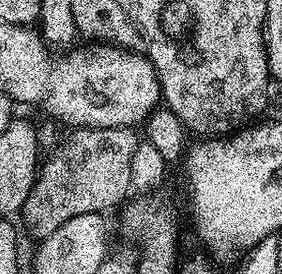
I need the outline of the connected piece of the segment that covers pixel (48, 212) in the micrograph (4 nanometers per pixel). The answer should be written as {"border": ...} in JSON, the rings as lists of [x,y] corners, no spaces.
{"border":[[[127,126],[118,128],[76,128],[52,156],[39,169],[36,183],[32,186],[30,196],[22,211],[24,226],[36,237],[36,240],[49,238],[54,232],[63,230],[66,223],[74,220],[74,216],[83,214],[103,214],[112,209],[133,189],[131,182],[131,165],[138,143],[137,131]]]}

